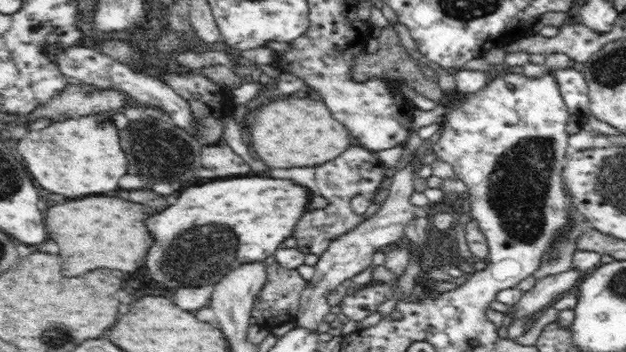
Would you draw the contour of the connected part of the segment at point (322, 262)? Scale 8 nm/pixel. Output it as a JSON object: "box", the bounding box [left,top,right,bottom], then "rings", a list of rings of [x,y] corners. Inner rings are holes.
{"box":[296,162,424,333],"rings":[[[410,162],[397,169],[389,187],[389,196],[383,201],[381,208],[354,229],[348,230],[348,233],[339,235],[334,241],[331,241],[328,249],[319,255],[318,262],[314,265],[314,275],[306,284],[306,289],[302,291],[302,297],[300,297],[299,313],[296,315],[297,327],[312,333],[318,332],[318,324],[324,321],[324,317],[331,310],[327,296],[344,281],[373,265],[372,255],[376,251],[380,251],[386,245],[400,243],[405,236],[405,225],[414,219],[414,216],[424,215],[422,210],[410,203],[410,195],[415,191],[414,179],[420,167],[420,163]]]}

